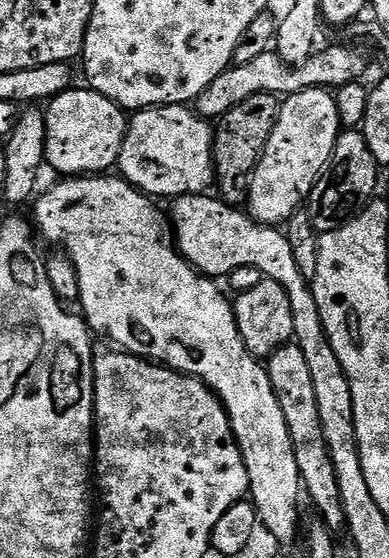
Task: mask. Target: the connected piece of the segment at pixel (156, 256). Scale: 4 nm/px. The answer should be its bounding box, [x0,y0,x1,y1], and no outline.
[33,176,303,542]

